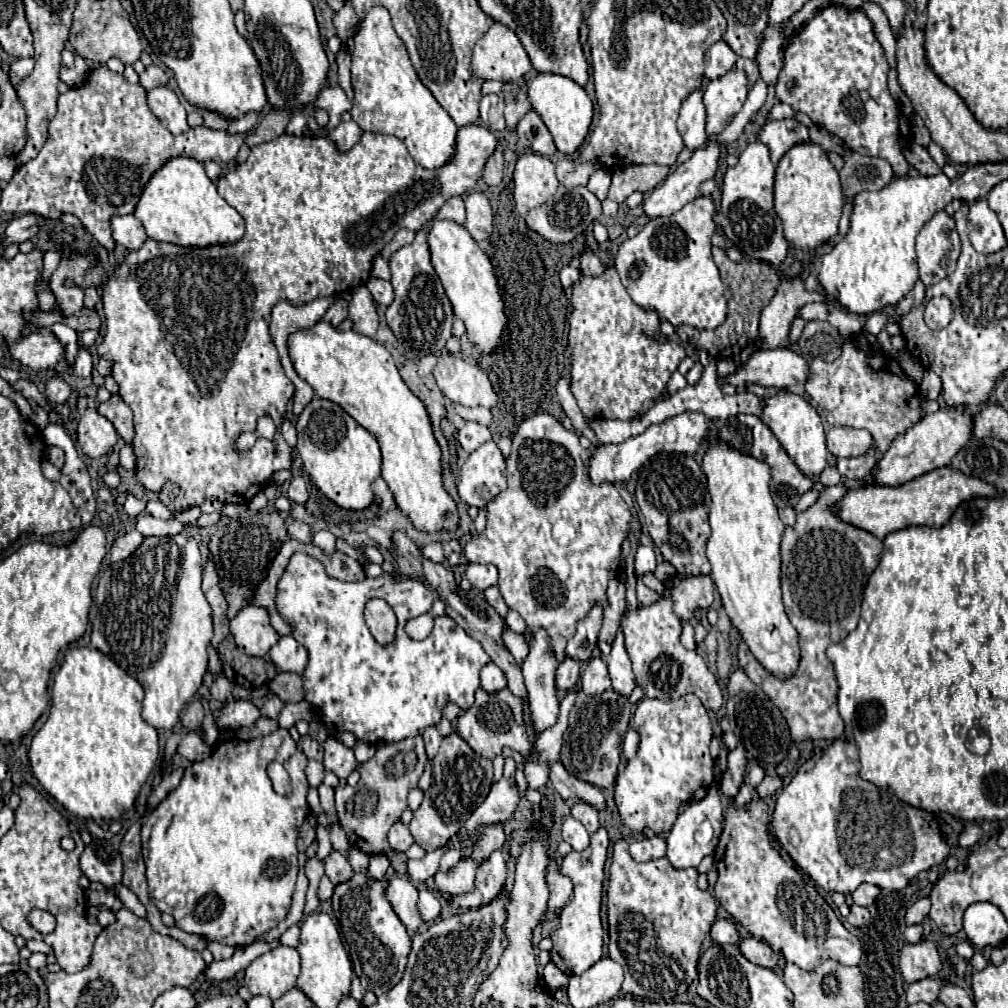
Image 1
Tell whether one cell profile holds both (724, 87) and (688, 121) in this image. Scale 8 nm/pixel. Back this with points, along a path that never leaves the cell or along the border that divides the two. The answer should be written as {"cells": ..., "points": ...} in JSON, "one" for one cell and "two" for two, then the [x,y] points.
{"cells":"two","points":[[702,89],[702,101],[706,110],[705,130],[708,137]]}

